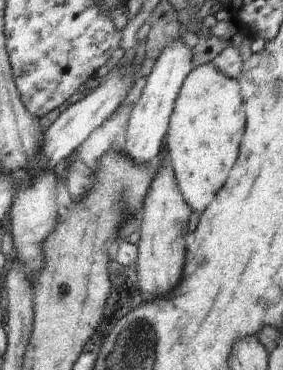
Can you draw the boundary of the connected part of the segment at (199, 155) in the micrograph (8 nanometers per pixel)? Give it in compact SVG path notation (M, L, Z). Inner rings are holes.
M211 63L192 68L184 78L168 120L162 149L172 163L184 201L195 212L207 208L237 158L237 146L245 124L243 112L238 82L216 71Z

